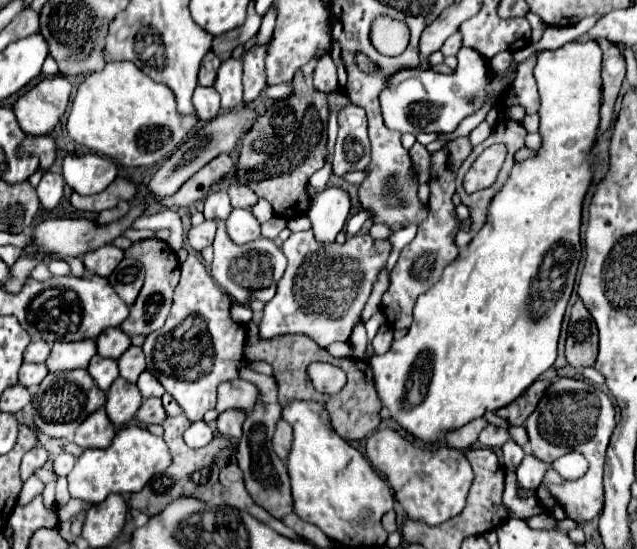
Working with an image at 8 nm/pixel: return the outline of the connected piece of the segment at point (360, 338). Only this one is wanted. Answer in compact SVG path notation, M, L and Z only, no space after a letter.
M359 322L349 338L351 344L351 356L357 360L365 360L365 350L367 350L367 334L365 334L365 326L363 322Z

